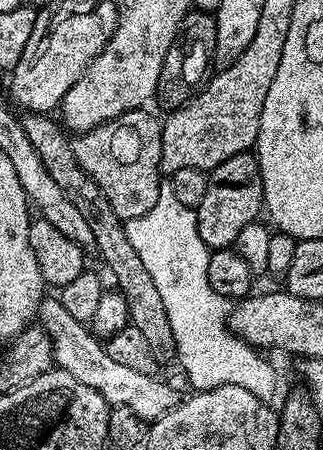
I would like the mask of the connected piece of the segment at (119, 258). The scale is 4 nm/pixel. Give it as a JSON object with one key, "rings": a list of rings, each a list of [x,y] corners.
{"rings":[[[24,113],[21,117],[21,127],[27,133],[27,138],[43,160],[44,167],[47,168],[55,184],[62,188],[64,195],[71,200],[80,213],[86,218],[90,225],[91,232],[94,233],[96,242],[96,253],[99,252],[106,266],[109,268],[115,282],[114,285],[127,300],[130,323],[139,329],[146,337],[147,344],[152,349],[152,354],[159,362],[174,357],[176,346],[174,344],[174,333],[171,330],[170,320],[167,317],[163,300],[160,299],[159,290],[155,287],[155,282],[151,279],[151,274],[147,272],[143,265],[143,260],[136,255],[135,248],[127,240],[124,221],[115,216],[115,212],[110,210],[107,198],[103,196],[102,190],[85,172],[75,158],[72,141],[64,132],[64,129],[52,117],[43,114]]]}

